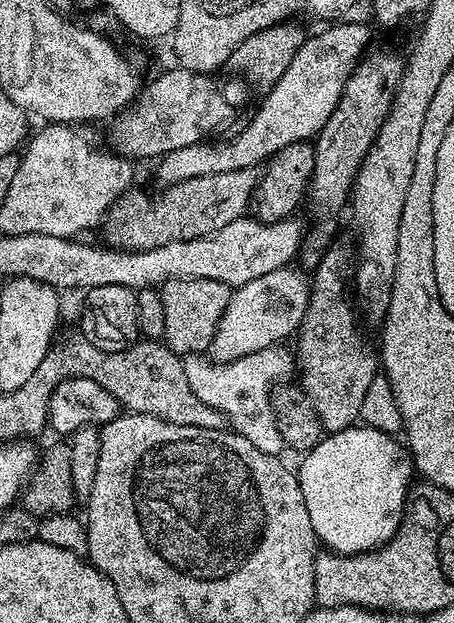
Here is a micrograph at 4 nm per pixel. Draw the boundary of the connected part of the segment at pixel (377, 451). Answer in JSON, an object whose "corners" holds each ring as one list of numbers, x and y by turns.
{"corners":[[355,423,349,429,323,436,301,461,302,466,297,466,296,472,304,495,304,507,308,507,308,519,312,519,315,537,329,552,343,555,367,553,393,539,402,525,402,514,406,512,412,488,410,476,416,473,407,446,397,436,373,429,371,425]]}

